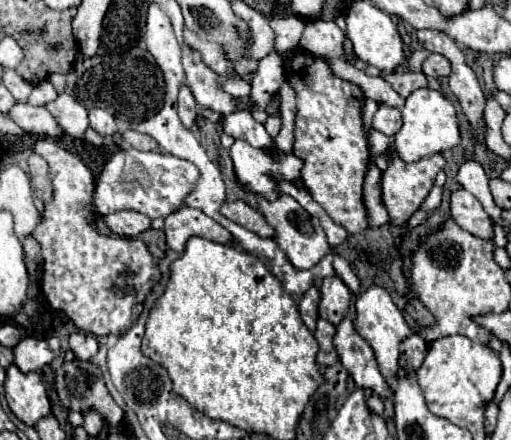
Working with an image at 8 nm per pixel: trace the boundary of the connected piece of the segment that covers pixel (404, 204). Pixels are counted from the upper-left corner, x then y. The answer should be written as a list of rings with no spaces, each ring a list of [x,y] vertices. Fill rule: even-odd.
[[[389,150],[389,154],[391,154],[391,162],[389,162],[387,170],[383,172],[383,204],[387,208],[387,214],[389,214],[389,220],[393,222],[393,226],[401,226],[413,216],[413,212],[421,206],[421,202],[429,194],[437,172],[443,170],[443,166],[445,166],[445,158],[441,154],[433,154],[433,156],[425,156],[417,162],[401,162],[401,158],[395,150]]]

